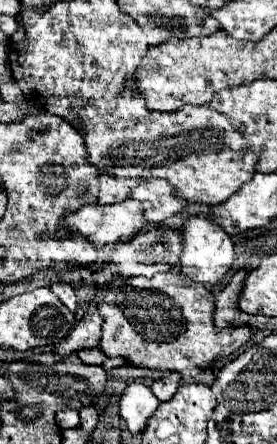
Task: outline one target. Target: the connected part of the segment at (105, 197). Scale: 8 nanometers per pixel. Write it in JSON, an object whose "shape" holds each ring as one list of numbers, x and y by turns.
{"shape":[[100,174,98,182,100,182,98,204,114,204,128,198,130,188,138,184,138,178,112,178,108,174]]}

